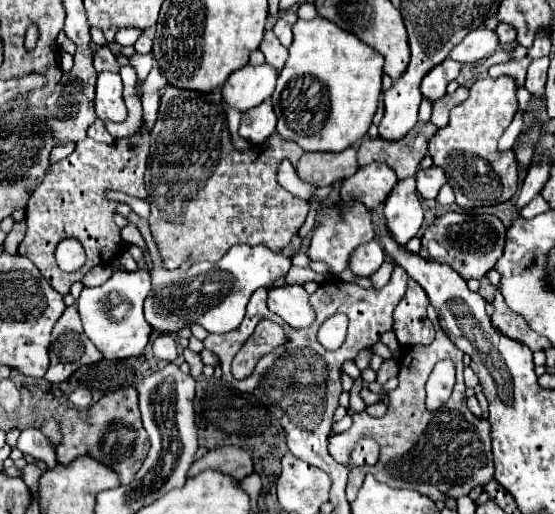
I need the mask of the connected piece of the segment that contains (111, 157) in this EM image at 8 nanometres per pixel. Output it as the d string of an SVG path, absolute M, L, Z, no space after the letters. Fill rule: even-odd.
M141 122L135 134L115 138L111 144L85 138L75 146L71 156L53 164L43 182L31 192L25 208L27 234L19 244L19 254L27 256L59 294L69 294L71 284L81 280L93 266L109 264L125 250L125 240L115 226L119 202L111 200L107 192L123 192L145 200L147 190L143 184L143 172L147 154L149 132L145 122ZM65 238L75 238L85 248L87 262L77 272L63 272L55 262L55 248Z

